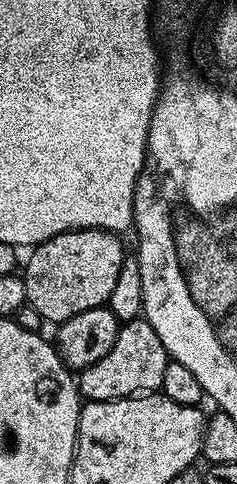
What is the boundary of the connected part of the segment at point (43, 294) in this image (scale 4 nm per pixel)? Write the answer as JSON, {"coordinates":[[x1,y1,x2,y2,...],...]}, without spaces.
{"coordinates":[[90,229,70,231,51,240,52,246,61,247,53,256,37,255,29,263,27,303,34,307,51,325,58,325,76,314,104,307,109,302,119,279,123,252,116,234]]}

